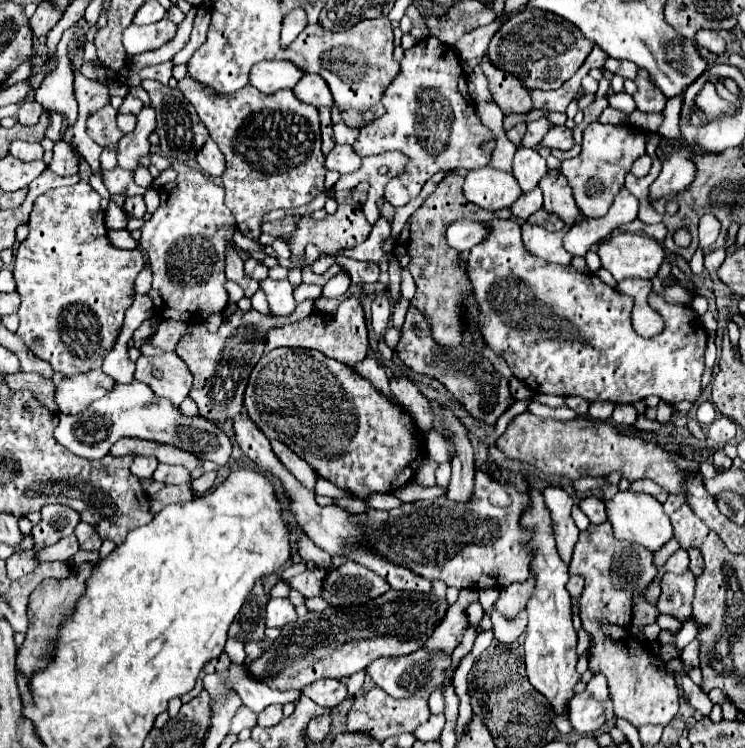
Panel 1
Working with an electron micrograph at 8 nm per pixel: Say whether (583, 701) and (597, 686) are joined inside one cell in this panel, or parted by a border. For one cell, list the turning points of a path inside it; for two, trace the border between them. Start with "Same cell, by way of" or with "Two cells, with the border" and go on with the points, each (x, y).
Two cells, with the border (586, 689), (606, 707), (605, 724), (607, 726)

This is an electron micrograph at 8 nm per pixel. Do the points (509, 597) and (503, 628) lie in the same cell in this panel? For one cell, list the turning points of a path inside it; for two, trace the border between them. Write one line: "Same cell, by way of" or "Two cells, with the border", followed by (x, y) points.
Two cells, with the border (494, 608), (497, 611), (502, 612), (502, 614), (505, 614), (509, 619), (513, 618), (514, 616), (517, 616), (522, 610), (525, 610)

